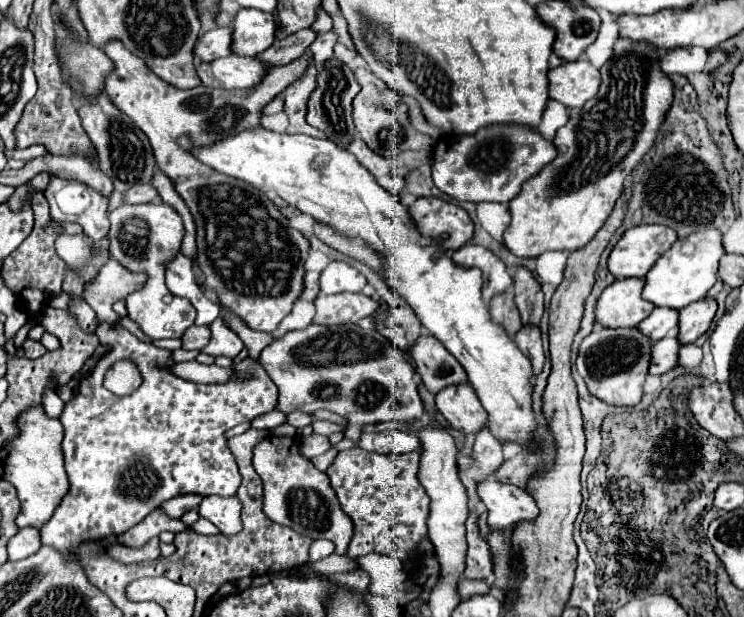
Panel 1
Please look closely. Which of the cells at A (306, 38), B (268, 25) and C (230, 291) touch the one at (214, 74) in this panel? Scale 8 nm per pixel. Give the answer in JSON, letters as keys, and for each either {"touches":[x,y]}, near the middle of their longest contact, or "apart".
{"A":{"touches":[265,61]},"B":{"touches":[244,55]},"C":{"touches":[237,88]}}

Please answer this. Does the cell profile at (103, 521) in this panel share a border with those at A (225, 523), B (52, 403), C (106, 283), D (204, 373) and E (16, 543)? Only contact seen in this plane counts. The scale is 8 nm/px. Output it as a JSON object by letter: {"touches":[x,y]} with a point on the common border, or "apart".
{"A":{"touches":[219,495]},"B":{"touches":[62,410]},"C":{"touches":[109,324]},"D":{"touches":[200,383]},"E":{"touches":[39,537]}}

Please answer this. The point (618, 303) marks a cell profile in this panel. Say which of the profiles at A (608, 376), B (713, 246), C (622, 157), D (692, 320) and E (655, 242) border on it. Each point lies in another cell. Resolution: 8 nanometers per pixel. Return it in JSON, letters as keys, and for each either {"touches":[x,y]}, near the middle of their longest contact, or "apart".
{"A":{"touches":[616,327]},"B":{"touches":[644,298]},"C":"apart","D":"apart","E":{"touches":[635,276]}}

